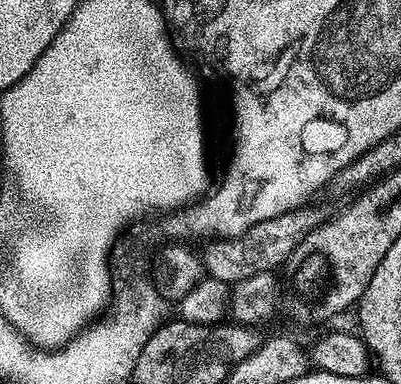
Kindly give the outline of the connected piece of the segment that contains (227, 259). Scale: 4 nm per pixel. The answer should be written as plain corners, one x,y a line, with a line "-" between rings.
278,214
267,222
251,226
238,236
225,234
220,238
209,238
213,240
207,241
205,249
199,252
201,263
204,264
204,275
232,286
255,274
276,273
303,235
303,227
295,217
293,214

